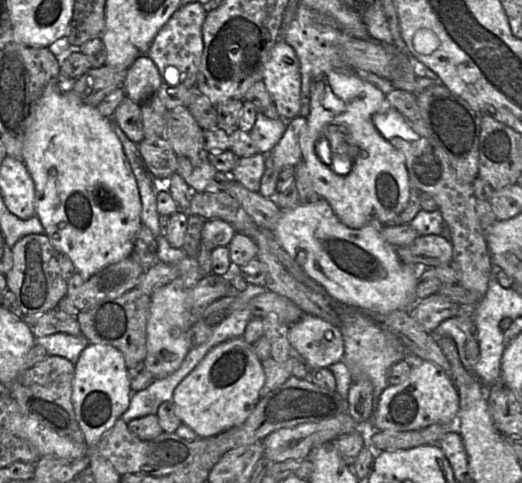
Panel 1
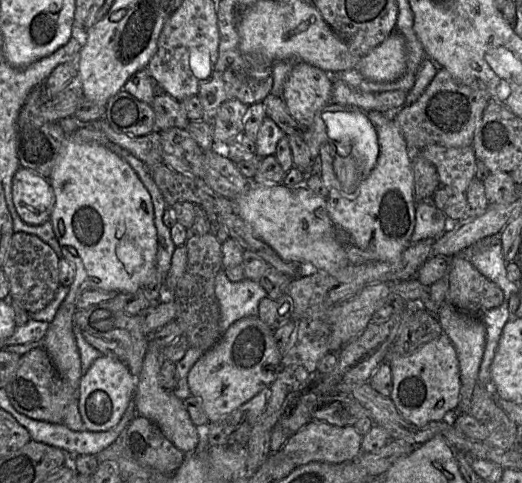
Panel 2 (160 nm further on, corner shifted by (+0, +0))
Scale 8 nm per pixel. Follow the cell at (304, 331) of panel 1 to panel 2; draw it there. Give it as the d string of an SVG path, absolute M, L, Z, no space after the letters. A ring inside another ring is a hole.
M446 333L425 343L407 356L400 356L389 350L383 362L387 363L392 371L393 387L389 398L408 422L424 426L430 422L442 420L448 411L456 409L460 400L460 366L455 348Z

